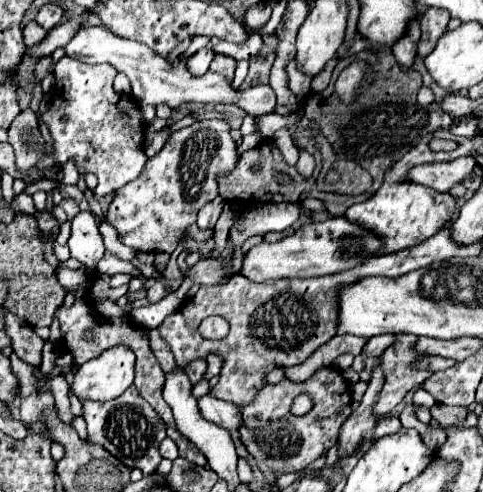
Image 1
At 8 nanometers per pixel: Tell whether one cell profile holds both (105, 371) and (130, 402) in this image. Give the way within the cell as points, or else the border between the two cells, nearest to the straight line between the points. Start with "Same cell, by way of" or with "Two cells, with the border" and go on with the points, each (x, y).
Two cells, with the border (83, 402), (99, 401), (100, 403), (107, 403), (109, 400), (122, 396), (123, 392), (126, 392), (127, 388), (133, 385)

